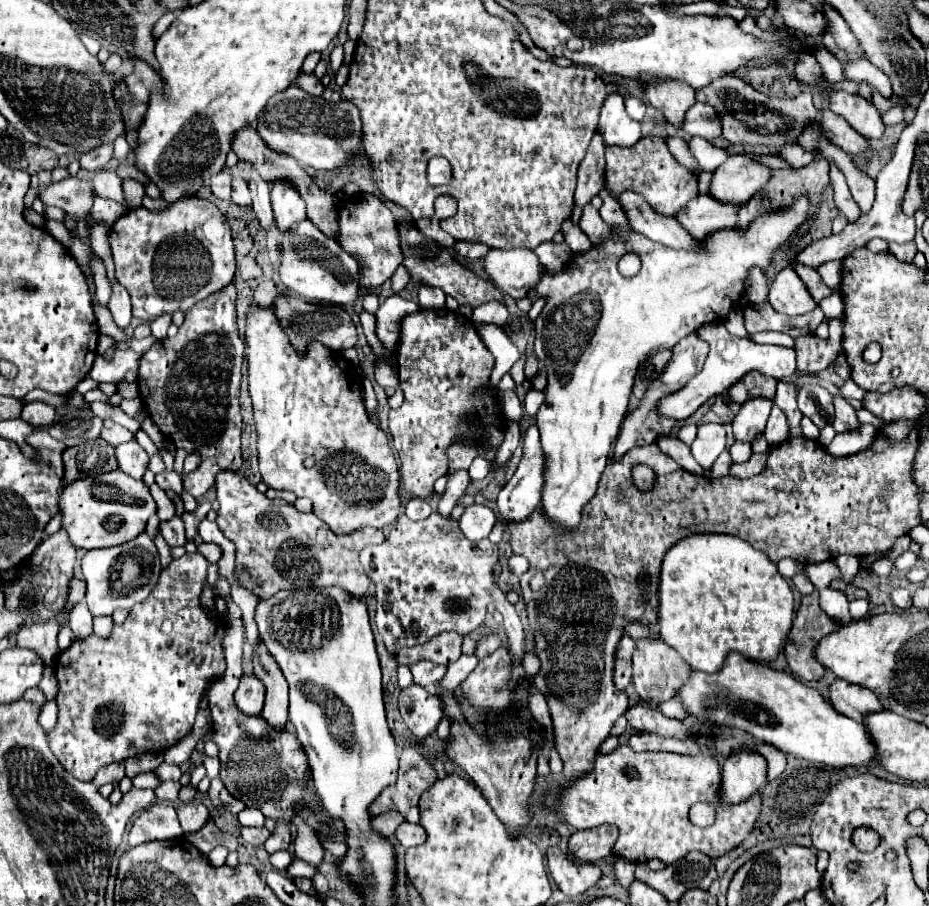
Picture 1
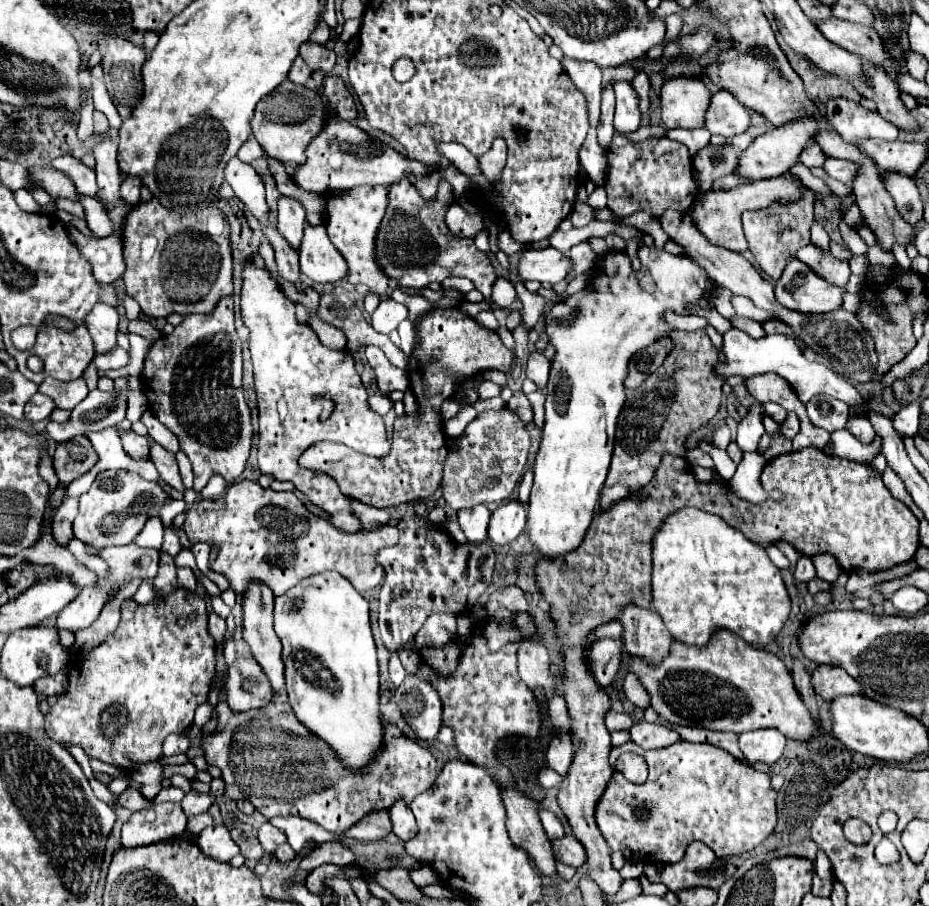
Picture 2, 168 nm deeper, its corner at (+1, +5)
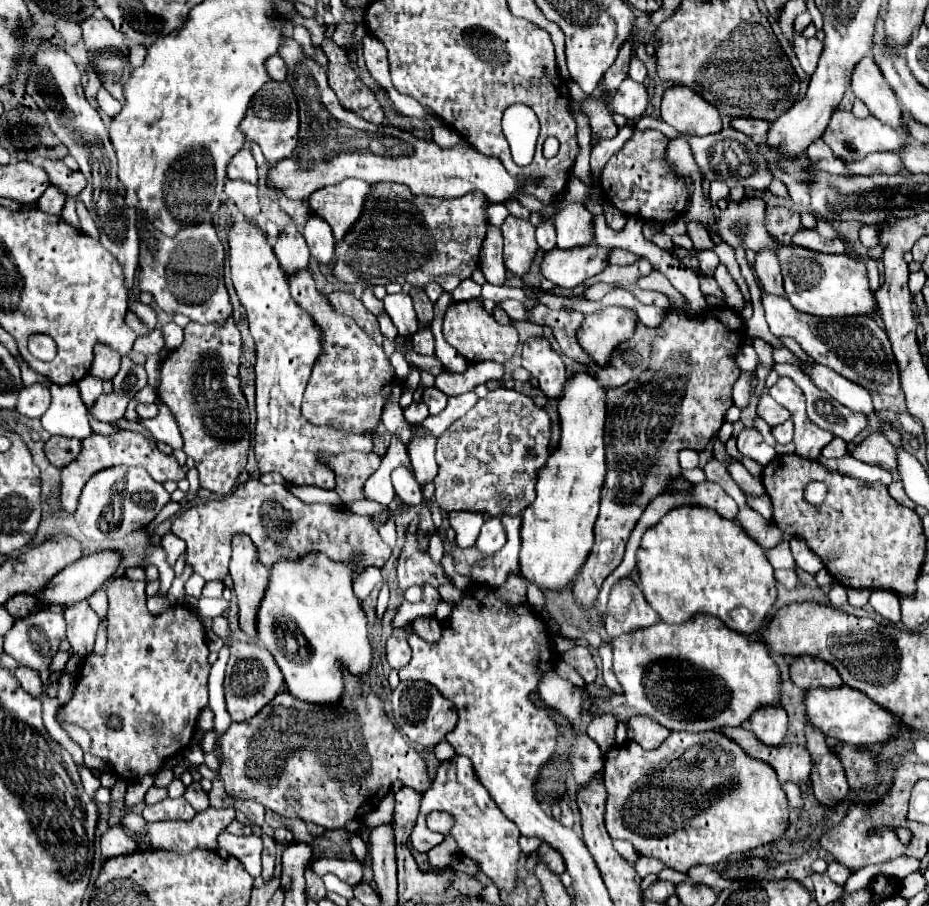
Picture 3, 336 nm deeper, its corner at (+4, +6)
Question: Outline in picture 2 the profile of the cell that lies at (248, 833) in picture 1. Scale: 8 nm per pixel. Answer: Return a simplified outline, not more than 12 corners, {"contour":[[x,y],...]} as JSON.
{"contour":[[270,823],[258,829],[258,841],[266,853],[286,841],[282,829]]}

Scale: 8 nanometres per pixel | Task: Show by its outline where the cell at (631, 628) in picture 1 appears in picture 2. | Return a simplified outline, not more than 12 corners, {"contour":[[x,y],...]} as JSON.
{"contour":[[620,621],[600,625],[588,641],[602,637],[622,637]]}

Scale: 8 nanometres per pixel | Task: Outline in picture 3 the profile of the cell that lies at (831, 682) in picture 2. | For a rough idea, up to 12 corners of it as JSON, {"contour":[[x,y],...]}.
{"contour":[[819,658],[789,664],[795,686],[841,686],[839,672]]}

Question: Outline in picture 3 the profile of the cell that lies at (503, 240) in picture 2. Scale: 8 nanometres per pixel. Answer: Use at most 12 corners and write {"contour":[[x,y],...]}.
{"contour":[[507,216],[505,268],[523,278],[539,250],[535,226]]}

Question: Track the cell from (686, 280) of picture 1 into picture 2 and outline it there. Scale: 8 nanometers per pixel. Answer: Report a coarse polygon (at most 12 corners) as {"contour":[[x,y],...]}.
{"contour":[[610,251],[556,303],[526,533],[574,551],[596,513],[624,379],[710,277]]}

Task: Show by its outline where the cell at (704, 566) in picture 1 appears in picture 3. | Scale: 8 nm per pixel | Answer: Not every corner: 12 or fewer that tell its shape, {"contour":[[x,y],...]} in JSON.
{"contour":[[673,508],[637,550],[667,624],[703,612],[749,636],[773,566],[733,520]]}

